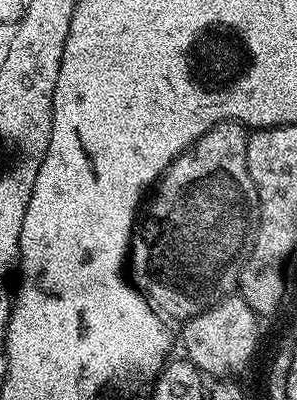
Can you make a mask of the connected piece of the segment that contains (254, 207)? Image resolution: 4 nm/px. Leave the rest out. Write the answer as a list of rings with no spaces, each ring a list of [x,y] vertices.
[[[222,121],[205,131],[163,172],[154,190],[155,198],[151,206],[149,201],[147,214],[145,209],[138,222],[129,250],[129,265],[135,268],[133,281],[164,318],[176,317],[179,323],[188,321],[236,292],[239,270],[253,241],[259,207],[257,187],[249,179],[248,136],[247,126],[240,121]]]

